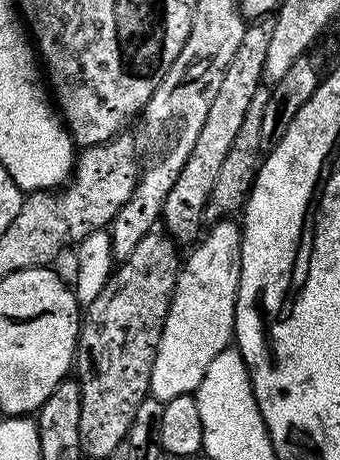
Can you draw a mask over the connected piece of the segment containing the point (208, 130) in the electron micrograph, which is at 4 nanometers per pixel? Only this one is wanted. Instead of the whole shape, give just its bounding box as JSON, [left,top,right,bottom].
[160,20,272,244]

